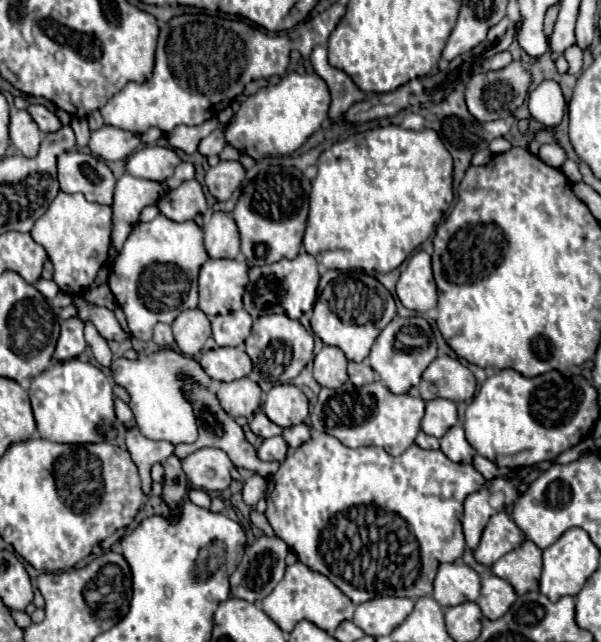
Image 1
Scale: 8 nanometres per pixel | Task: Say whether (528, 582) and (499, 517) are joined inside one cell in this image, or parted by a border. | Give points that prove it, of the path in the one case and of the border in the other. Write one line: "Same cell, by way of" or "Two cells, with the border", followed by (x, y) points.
Two cells, with the border (490, 568), (504, 554), (511, 552), (514, 548), (518, 548), (525, 539)

